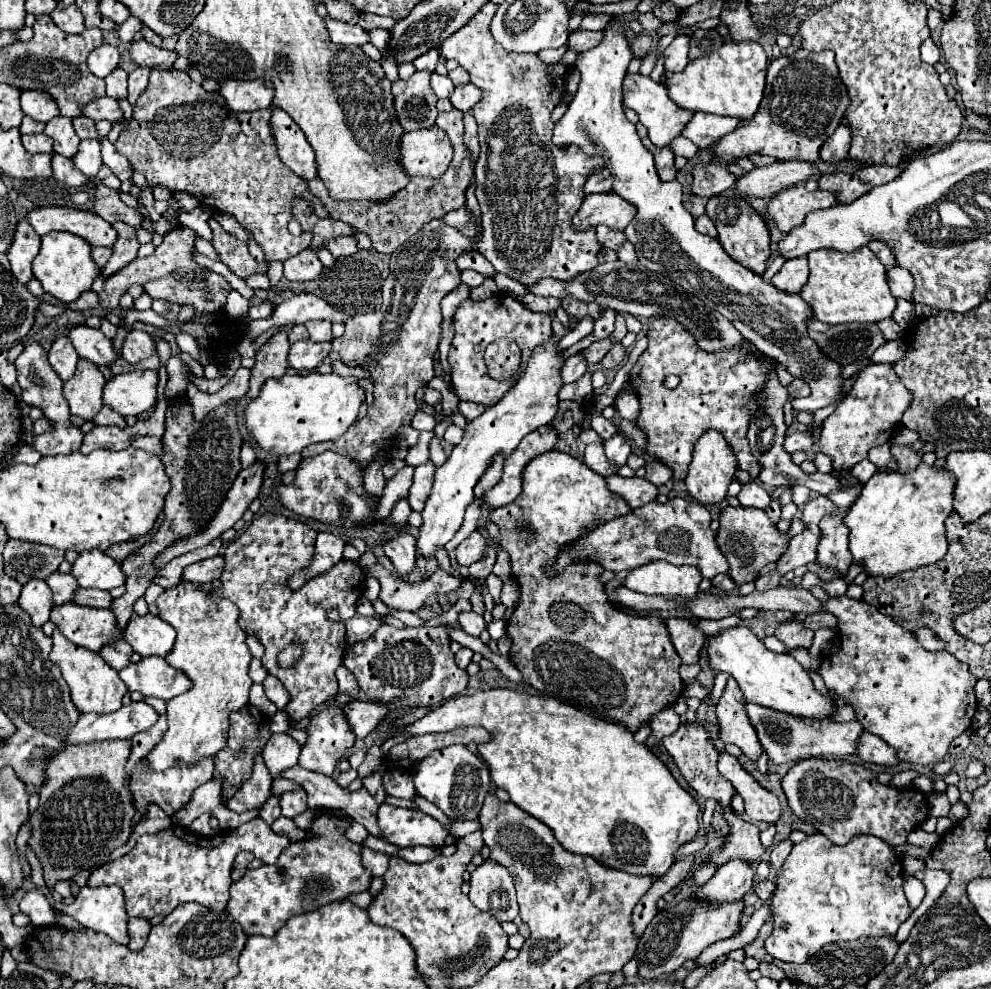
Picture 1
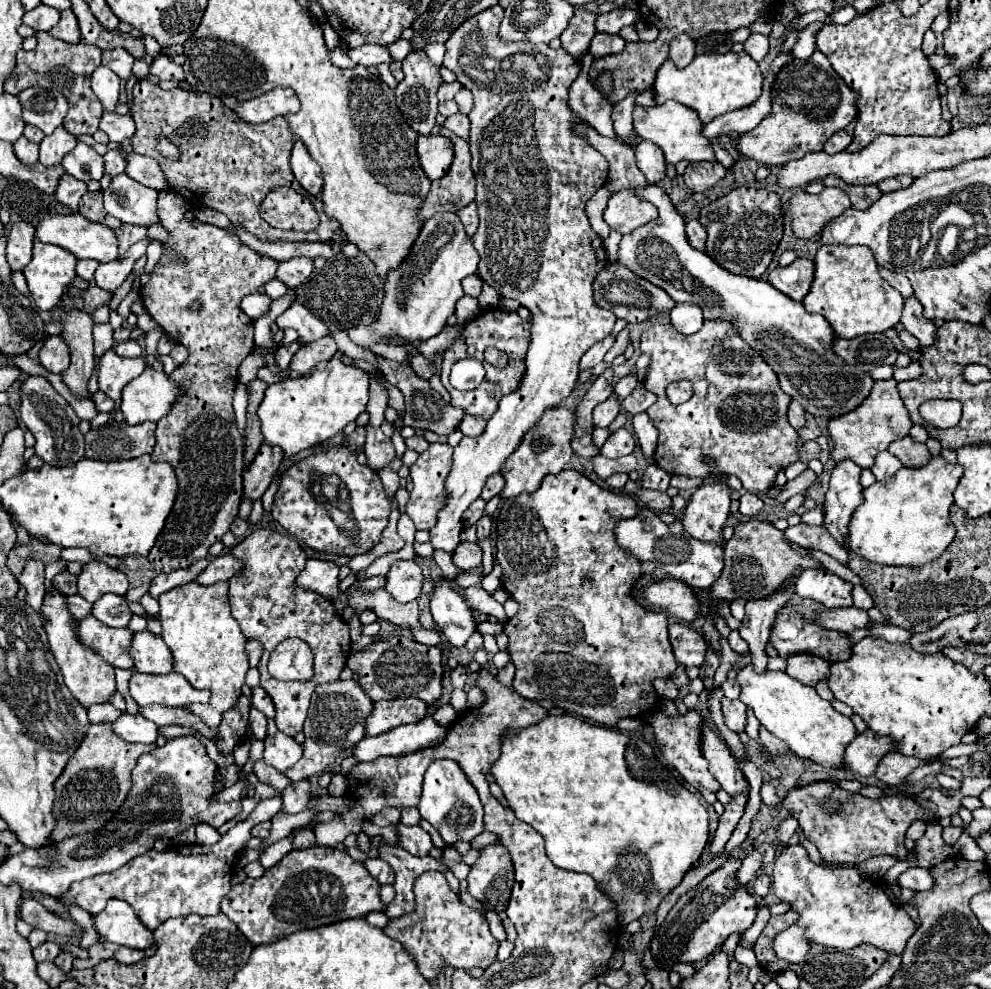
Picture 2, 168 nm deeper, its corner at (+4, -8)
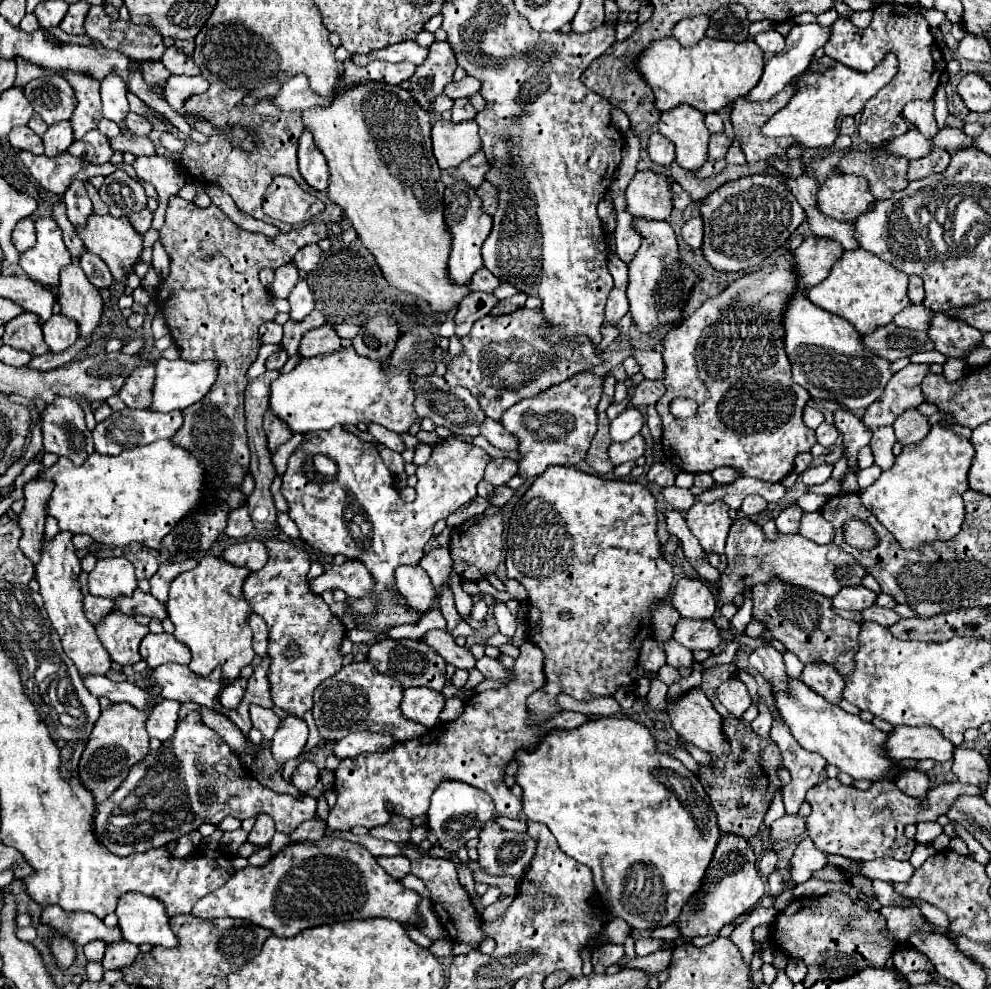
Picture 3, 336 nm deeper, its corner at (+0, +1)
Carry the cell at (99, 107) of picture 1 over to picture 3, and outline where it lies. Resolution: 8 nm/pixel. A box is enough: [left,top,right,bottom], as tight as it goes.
[126,112,152,136]

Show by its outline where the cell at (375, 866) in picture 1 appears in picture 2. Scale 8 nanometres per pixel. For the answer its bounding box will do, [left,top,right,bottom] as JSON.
[364,857,394,883]

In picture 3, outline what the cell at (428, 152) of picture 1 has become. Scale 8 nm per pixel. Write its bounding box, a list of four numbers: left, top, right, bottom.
[432,120,480,170]

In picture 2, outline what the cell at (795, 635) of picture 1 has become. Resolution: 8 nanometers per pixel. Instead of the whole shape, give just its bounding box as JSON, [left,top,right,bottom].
[786,653,830,685]

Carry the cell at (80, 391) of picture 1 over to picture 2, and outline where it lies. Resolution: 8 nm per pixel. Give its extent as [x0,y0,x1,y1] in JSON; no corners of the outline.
[62,309,94,399]

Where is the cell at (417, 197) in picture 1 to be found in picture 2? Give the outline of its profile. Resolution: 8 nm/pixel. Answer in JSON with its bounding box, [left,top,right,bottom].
[418,129,474,221]

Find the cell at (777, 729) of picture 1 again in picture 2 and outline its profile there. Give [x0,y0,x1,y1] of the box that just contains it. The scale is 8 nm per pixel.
[844,729,894,777]

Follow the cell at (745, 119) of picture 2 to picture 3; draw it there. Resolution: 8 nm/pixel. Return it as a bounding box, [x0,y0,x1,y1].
[748,22,830,100]

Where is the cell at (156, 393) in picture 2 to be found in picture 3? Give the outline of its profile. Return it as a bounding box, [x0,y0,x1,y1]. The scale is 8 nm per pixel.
[152,358,218,412]

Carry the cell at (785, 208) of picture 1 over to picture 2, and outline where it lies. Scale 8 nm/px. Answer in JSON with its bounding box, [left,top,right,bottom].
[788,189,850,239]

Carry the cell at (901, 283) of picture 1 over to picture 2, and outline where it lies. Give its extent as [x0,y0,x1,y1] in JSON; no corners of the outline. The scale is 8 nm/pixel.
[900,297,936,347]

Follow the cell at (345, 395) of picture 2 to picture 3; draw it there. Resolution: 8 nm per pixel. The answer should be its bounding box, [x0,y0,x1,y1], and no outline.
[270,326,438,434]

